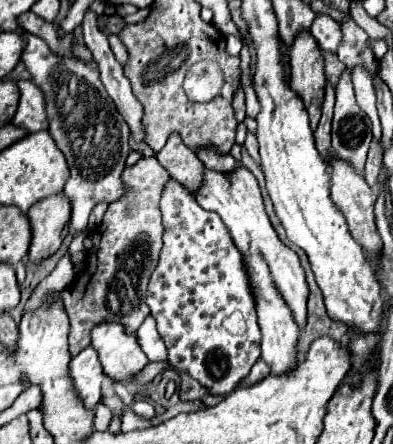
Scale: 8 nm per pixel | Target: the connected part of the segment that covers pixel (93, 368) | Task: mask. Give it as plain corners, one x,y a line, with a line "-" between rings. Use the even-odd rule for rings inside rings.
86,346
78,356
72,358
70,376
74,378
74,386
84,400
84,406
94,408
100,400
100,386
104,380
104,372
92,346

